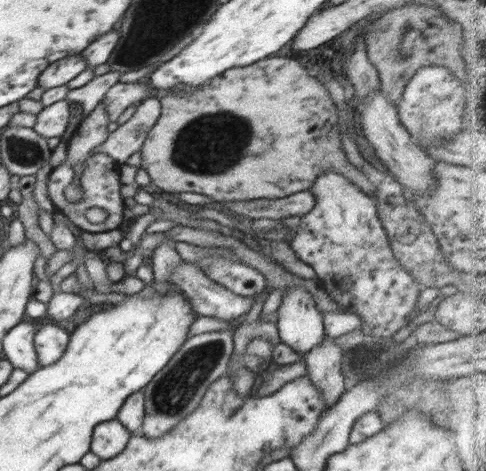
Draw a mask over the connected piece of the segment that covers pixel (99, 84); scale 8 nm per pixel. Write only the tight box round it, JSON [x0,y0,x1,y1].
[66,71,122,117]

